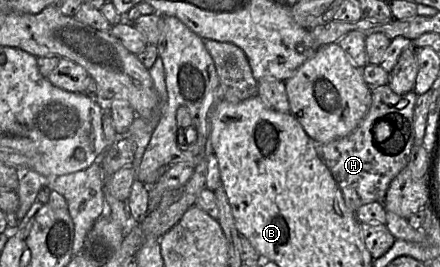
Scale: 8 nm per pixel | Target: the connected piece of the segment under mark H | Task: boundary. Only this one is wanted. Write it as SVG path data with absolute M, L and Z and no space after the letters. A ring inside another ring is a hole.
M388 84L371 92L371 106L359 126L353 132L325 144L315 143L316 152L340 189L345 205L353 212L365 204L384 201L390 183L408 165L413 147L413 115L418 95L413 91L404 95L398 95L391 90ZM387 116L394 118L393 134L385 141L377 142L374 138L374 127Z

